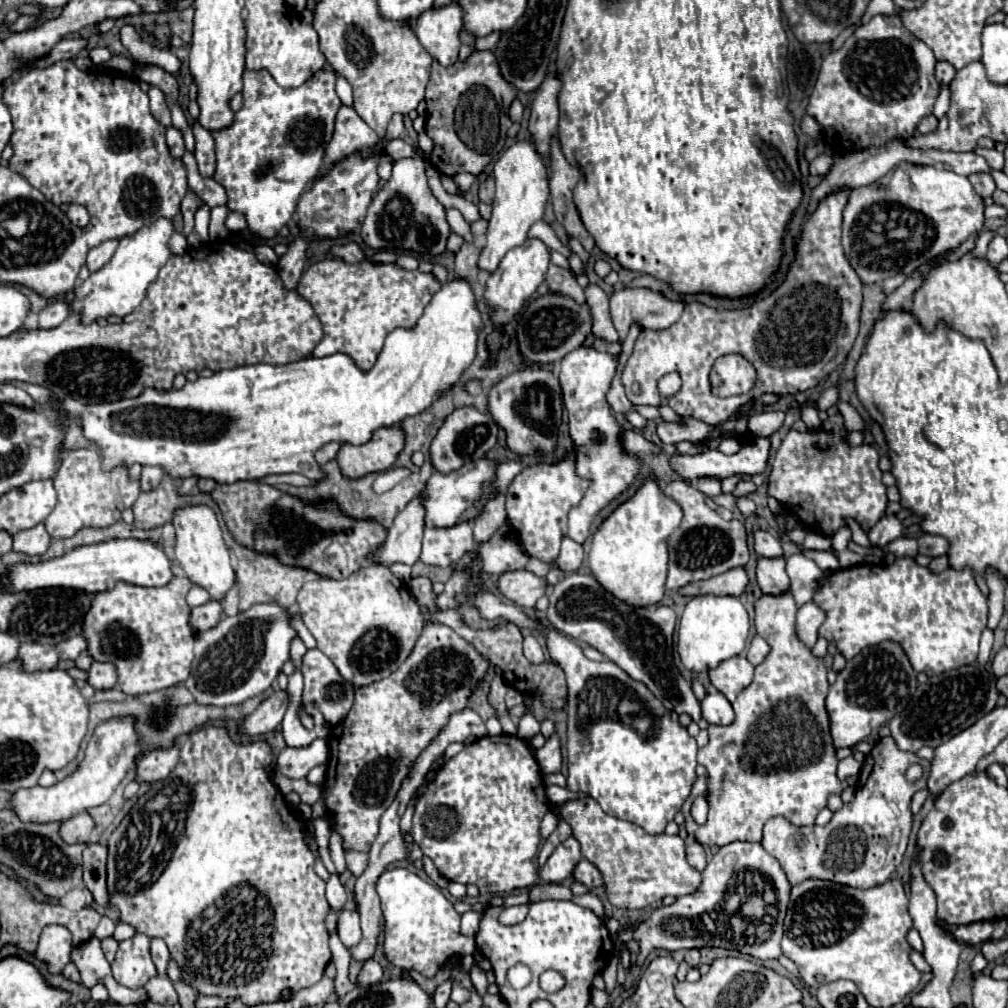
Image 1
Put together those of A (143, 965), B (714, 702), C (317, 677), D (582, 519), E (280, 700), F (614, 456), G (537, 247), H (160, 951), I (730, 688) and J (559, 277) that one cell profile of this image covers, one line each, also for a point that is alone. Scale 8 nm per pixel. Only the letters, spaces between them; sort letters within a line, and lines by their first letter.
A
B
C
D F
E
G
H
I
J

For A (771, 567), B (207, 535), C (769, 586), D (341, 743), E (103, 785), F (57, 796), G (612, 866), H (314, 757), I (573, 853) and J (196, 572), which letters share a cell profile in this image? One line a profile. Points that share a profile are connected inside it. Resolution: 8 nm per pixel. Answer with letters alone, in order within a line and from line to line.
A C
B J
D
E F
G
H
I

